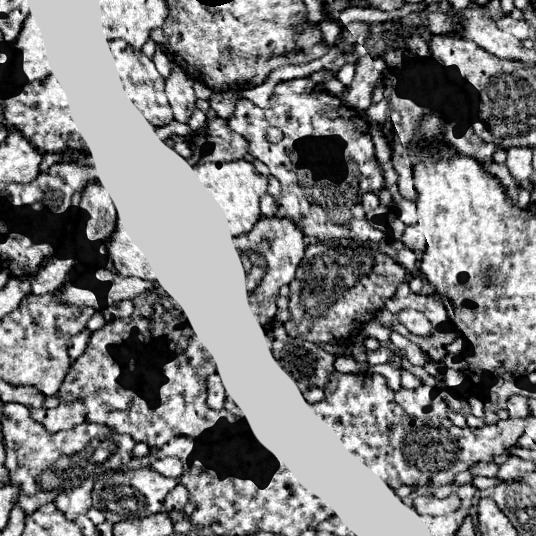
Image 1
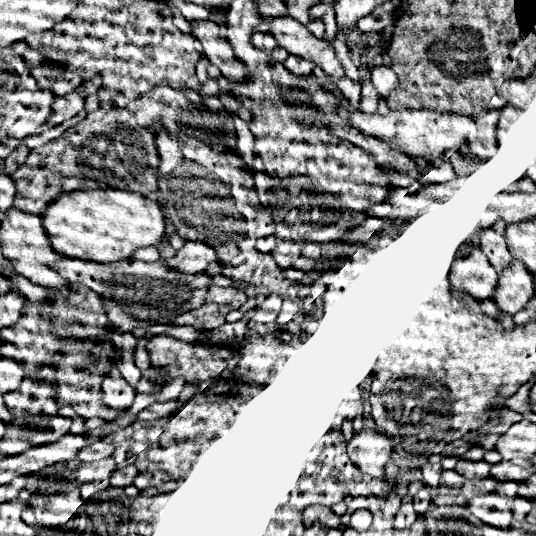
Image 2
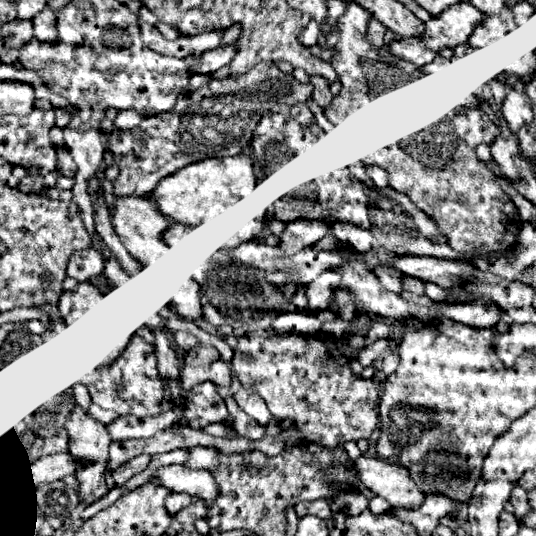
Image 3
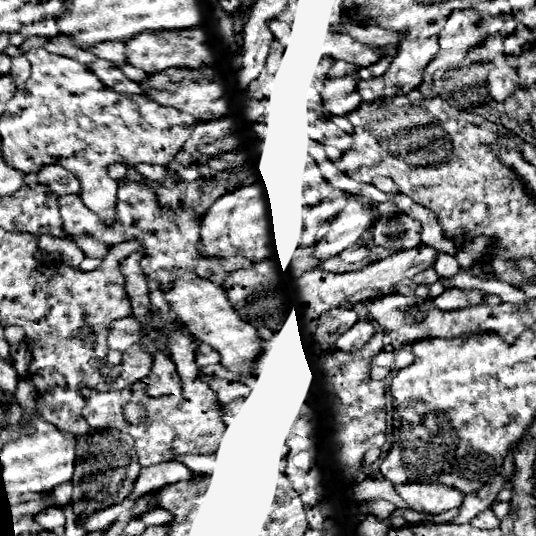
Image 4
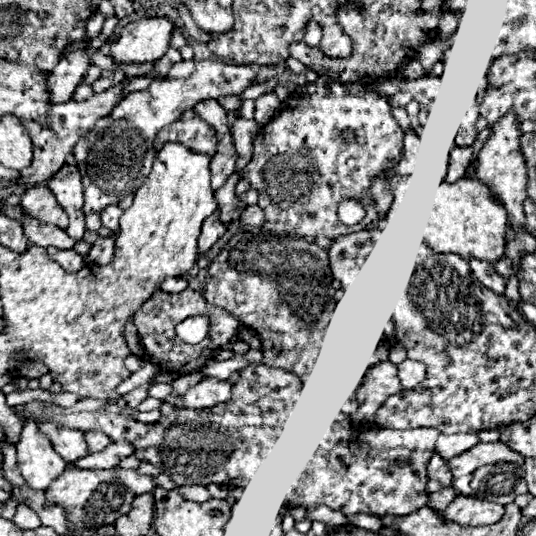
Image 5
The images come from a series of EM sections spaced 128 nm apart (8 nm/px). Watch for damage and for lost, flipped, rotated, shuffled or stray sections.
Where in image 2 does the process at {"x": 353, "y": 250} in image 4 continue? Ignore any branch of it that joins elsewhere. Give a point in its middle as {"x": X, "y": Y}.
{"x": 267, "y": 244}

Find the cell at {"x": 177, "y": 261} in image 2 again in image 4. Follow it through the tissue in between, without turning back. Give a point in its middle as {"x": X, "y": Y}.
{"x": 349, "y": 226}

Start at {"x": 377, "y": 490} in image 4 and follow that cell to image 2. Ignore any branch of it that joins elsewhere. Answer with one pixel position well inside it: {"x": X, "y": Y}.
{"x": 406, "y": 517}

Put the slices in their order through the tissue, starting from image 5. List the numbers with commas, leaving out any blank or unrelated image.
5, 1, 2, 3, 4

